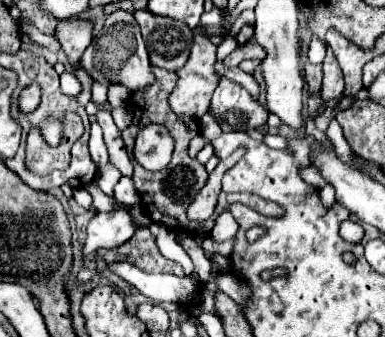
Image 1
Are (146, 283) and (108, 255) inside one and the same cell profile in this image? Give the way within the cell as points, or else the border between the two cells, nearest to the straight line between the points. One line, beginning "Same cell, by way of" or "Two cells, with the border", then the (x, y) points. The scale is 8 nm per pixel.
Two cells, with the border (107, 263), (128, 261), (147, 273), (185, 275)

